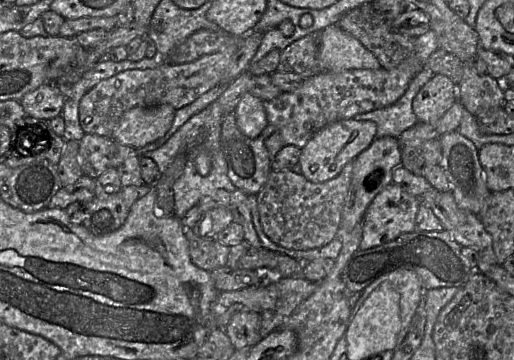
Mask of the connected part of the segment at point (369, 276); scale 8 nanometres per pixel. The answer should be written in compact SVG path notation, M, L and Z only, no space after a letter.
M414 230L382 245L357 250L346 263L341 279L351 293L362 292L380 276L396 269L408 269L419 276L424 292L438 287L461 287L474 273L469 261L461 253L461 245L444 230Z

